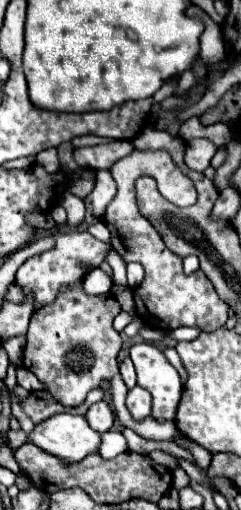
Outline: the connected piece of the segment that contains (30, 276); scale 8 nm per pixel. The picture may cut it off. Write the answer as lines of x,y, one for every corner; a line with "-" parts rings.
52,230
52,238
54,238
54,248
28,258
16,272
16,284
24,288
24,294
34,292
34,302
44,304
44,306
56,300
60,286
74,286
84,280
84,270
80,268
80,262
98,266
104,260
104,256
112,250
110,242
100,242
88,232

